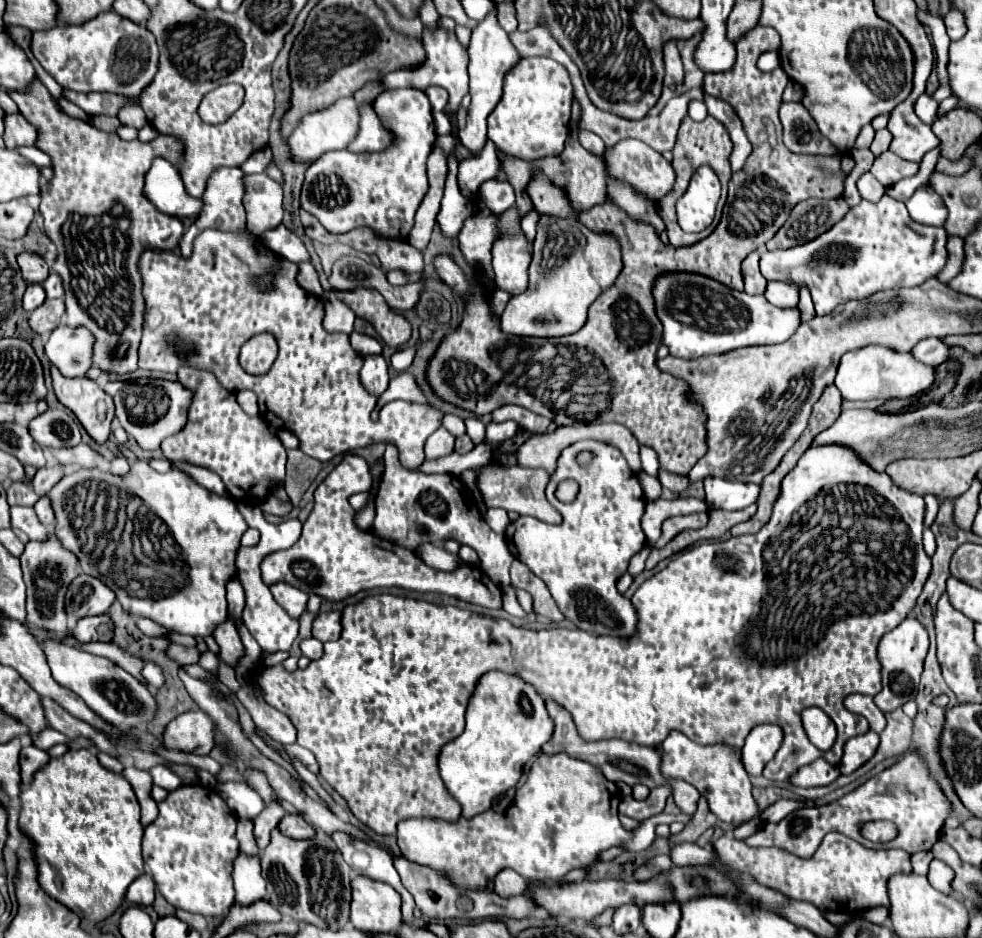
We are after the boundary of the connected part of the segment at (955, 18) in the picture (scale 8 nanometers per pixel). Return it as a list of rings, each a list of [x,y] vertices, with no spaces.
[[[950,9],[950,13],[944,15],[944,23],[946,23],[948,37],[950,37],[952,41],[956,41],[956,39],[960,39],[962,35],[966,35],[966,21],[964,21],[960,9]]]

